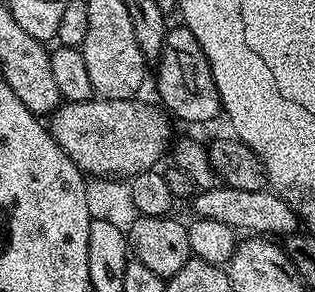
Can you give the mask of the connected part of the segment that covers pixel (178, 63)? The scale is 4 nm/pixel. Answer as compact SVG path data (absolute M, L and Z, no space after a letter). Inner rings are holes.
M171 27L167 31L162 52L156 61L159 96L157 99L175 121L187 120L190 124L206 124L209 120L223 115L222 99L212 78L212 66L200 42L196 42L196 38L186 27L177 27Z

